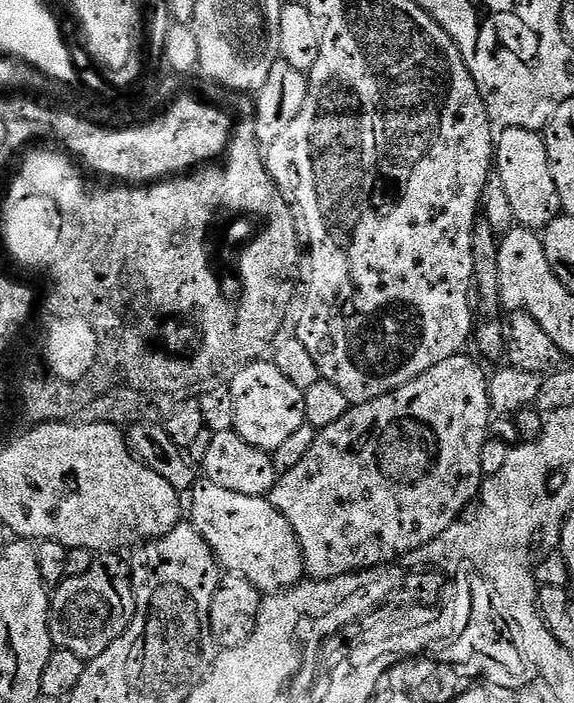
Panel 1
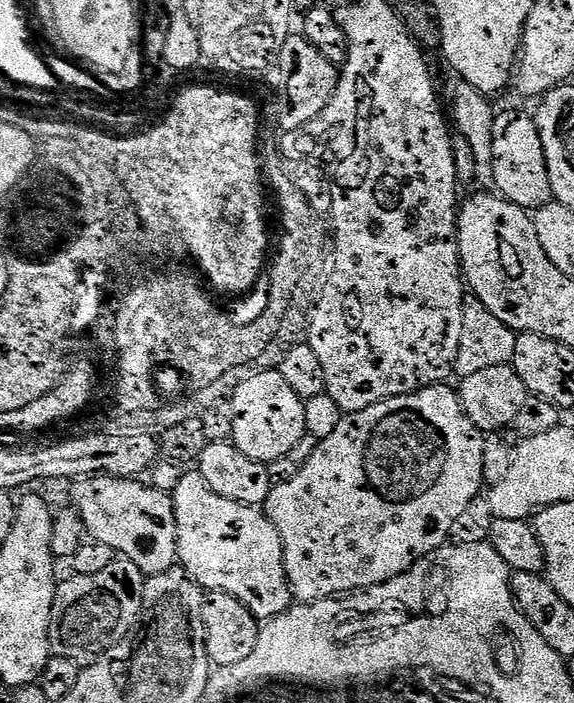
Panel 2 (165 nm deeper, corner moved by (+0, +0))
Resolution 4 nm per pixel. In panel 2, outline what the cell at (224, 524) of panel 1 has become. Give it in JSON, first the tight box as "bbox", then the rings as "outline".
{"bbox":[171,471,294,622],"outline":[[[199,471],[188,472],[171,493],[176,515],[176,555],[185,572],[208,592],[225,592],[246,605],[257,621],[265,622],[294,604],[284,569],[284,547],[275,526],[259,507],[239,504],[209,490]]]}

